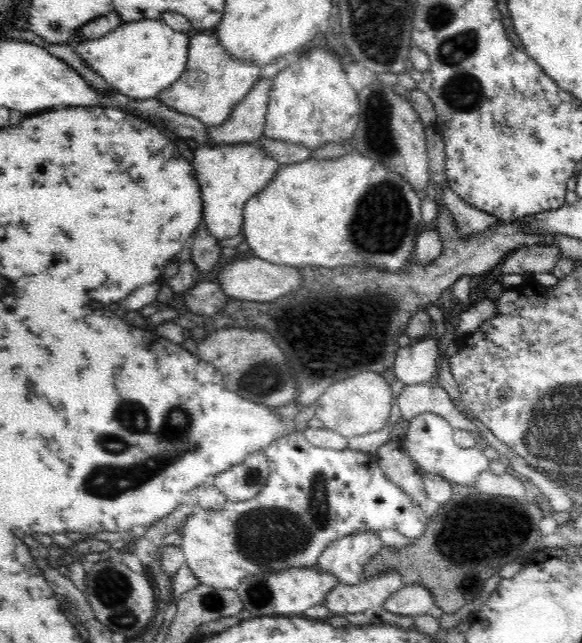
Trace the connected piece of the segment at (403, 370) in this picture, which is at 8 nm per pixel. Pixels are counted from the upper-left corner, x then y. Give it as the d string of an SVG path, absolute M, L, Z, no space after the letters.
M438 339L414 340L407 347L398 349L394 360L394 374L405 385L427 384L435 380L438 373L440 350Z

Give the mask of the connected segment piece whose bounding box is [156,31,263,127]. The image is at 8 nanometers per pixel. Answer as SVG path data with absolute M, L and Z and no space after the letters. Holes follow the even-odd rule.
M211 31L194 32L189 38L186 70L175 84L168 86L156 98L172 111L196 118L207 127L220 126L256 86L256 80L262 77L262 70L257 64L234 60L228 56L226 49ZM198 74L204 74L202 84L198 81Z

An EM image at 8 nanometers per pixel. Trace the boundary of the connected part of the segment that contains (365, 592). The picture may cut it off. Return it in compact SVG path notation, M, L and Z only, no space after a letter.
M388 571L355 586L338 584L328 594L324 604L329 608L330 615L360 614L368 608L382 606L404 588L400 573Z

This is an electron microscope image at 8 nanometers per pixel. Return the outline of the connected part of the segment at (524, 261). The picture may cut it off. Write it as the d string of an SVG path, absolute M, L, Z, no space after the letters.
M526 246L524 248L518 248L504 259L504 263L501 266L501 274L524 274L524 272L530 272L535 275L541 272L552 272L552 269L560 258L560 249L555 246Z

